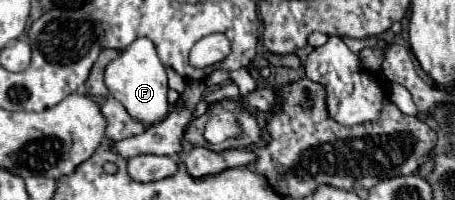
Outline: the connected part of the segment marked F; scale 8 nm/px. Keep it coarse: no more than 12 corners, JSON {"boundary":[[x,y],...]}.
{"boundary":[[135,39],[105,85],[143,125],[169,113],[165,65]]}

